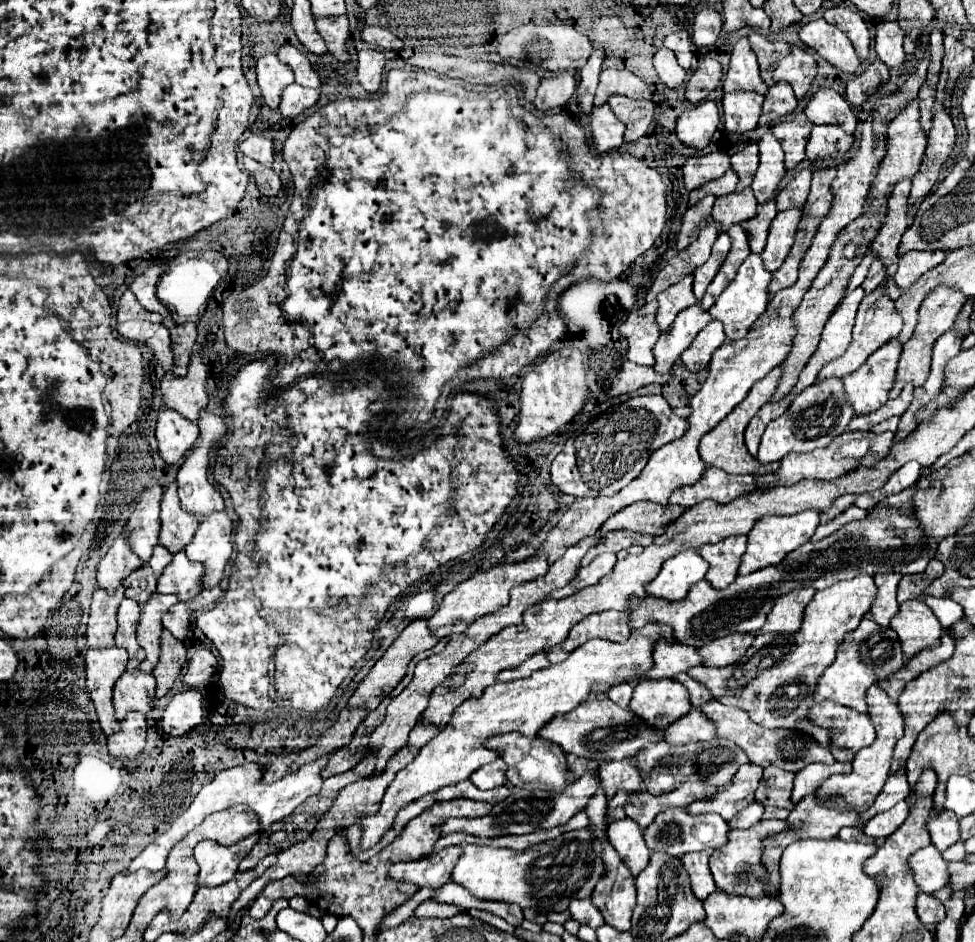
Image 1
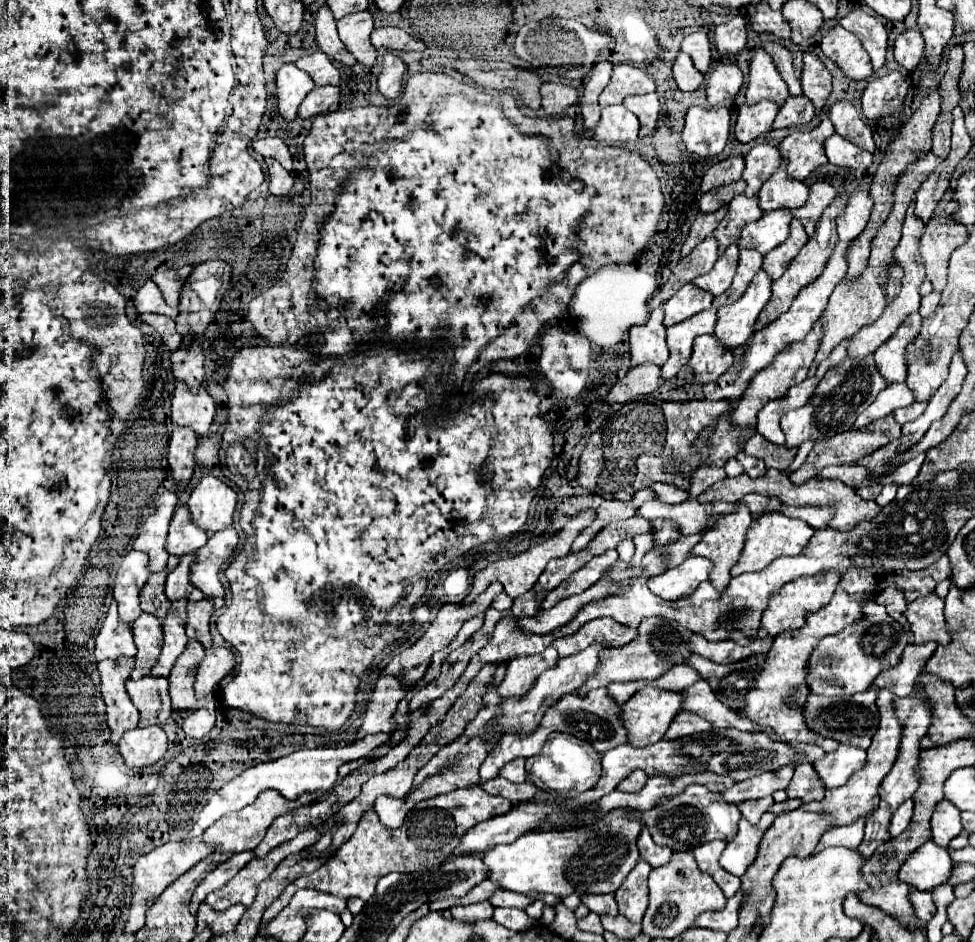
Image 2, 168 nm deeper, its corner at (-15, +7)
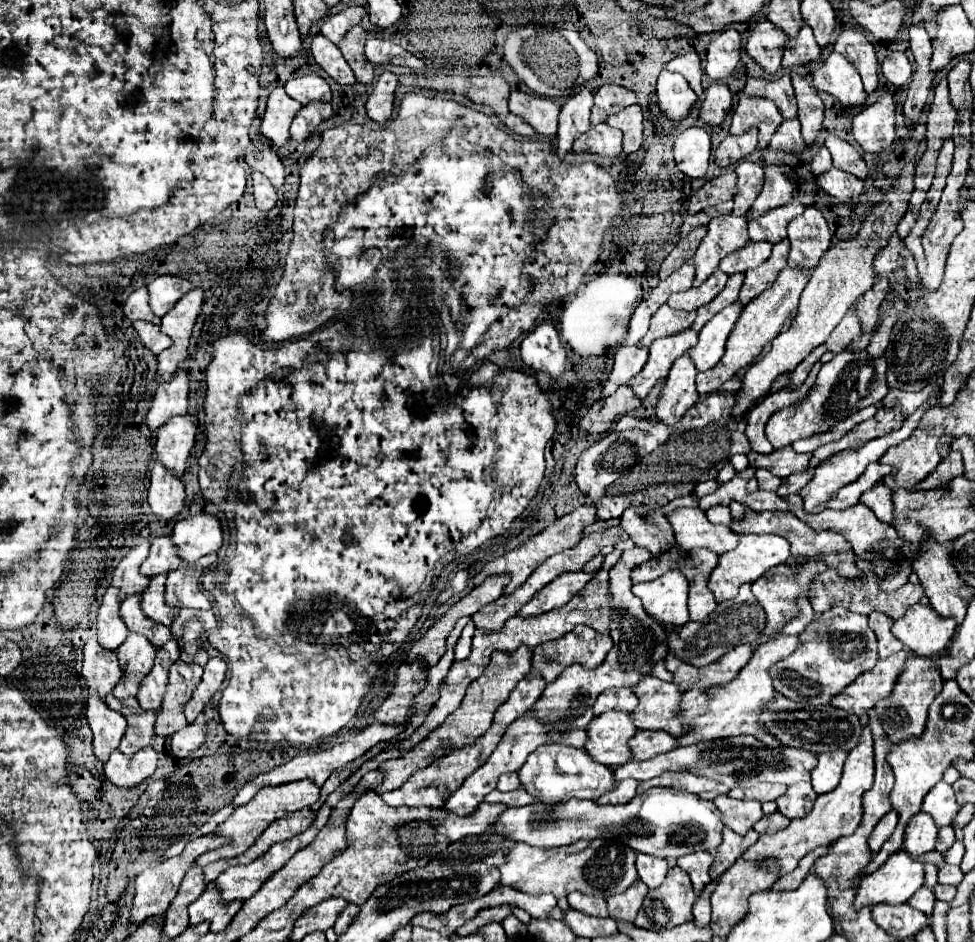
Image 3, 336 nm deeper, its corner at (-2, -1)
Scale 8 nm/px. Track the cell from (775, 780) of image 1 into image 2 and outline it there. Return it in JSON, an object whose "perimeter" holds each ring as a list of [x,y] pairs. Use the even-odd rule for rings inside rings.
{"perimeter":[[[800,763],[794,767],[794,777],[786,787],[788,797],[798,797],[804,803],[810,801],[820,801],[824,797],[824,785],[820,781],[820,777],[816,777],[816,771],[812,765],[808,763]]]}

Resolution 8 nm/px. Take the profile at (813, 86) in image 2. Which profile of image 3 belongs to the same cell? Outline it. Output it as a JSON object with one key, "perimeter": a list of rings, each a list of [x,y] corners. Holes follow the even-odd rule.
{"perimeter":[[[795,73],[791,75],[791,79],[795,87],[795,97],[799,103],[799,121],[801,121],[803,139],[807,147],[811,147],[817,141],[817,135],[823,127],[823,101],[809,81],[805,81]]]}

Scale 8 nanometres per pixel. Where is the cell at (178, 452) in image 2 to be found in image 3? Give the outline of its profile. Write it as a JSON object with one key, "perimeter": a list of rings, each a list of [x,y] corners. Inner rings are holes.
{"perimeter":[[[159,461],[153,465],[151,471],[147,501],[151,511],[163,521],[175,519],[185,505],[183,481],[173,477]]]}

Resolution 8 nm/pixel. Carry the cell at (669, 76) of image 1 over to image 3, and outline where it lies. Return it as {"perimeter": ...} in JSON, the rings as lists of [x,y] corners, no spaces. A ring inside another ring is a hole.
{"perimeter":[[[661,71],[657,81],[657,103],[659,109],[675,123],[683,121],[691,107],[697,103],[697,95],[691,91],[683,75]]]}

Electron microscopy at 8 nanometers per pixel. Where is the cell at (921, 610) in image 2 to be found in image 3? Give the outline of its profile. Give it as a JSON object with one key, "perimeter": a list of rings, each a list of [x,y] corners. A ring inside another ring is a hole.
{"perimeter":[[[915,603],[901,619],[895,621],[893,635],[915,655],[933,657],[947,649],[955,629],[957,623],[953,619],[939,619],[933,607]]]}

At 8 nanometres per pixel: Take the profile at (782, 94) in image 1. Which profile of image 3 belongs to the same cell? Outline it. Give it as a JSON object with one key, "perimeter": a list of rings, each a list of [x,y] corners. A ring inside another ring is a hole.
{"perimeter":[[[785,119],[781,127],[775,131],[769,149],[775,151],[787,151],[787,153],[803,153],[805,151],[805,141],[801,137],[801,125],[797,119]]]}

